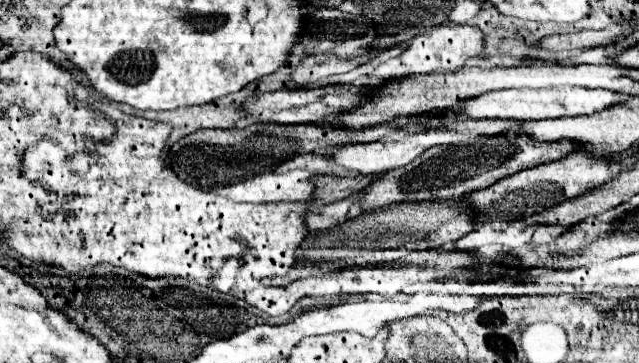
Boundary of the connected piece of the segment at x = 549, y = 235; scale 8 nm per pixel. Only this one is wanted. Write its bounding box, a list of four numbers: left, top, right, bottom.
[531,225,565,245]

